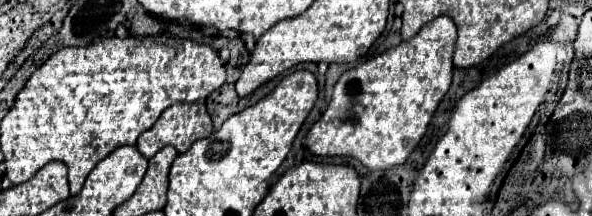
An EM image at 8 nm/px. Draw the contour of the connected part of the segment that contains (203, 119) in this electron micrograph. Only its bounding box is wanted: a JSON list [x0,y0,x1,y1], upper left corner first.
[137,100,213,158]

